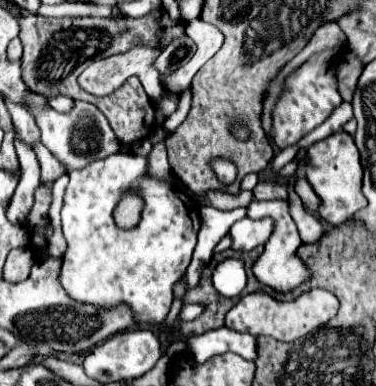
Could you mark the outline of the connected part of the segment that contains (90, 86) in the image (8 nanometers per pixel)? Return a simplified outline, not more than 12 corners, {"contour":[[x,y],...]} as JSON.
{"contour":[[144,43],[92,61],[78,83],[104,97],[136,73],[147,95],[159,98],[162,85],[154,61],[159,48]]}

